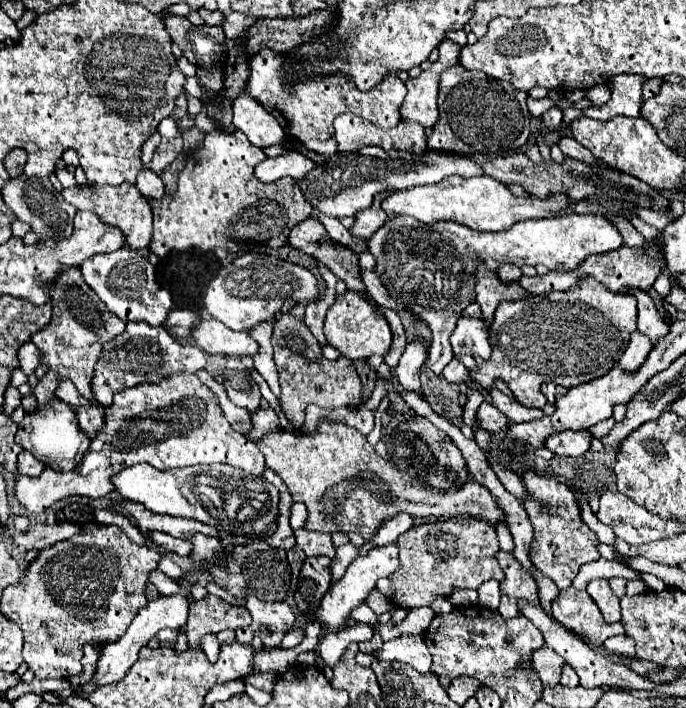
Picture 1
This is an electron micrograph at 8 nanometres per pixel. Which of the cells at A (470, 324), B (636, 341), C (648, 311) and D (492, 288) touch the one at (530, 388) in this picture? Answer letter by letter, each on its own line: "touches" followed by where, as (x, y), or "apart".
A: touches (490, 346)
B: touches (626, 346)
C: touches (636, 308)
D: touches (502, 303)

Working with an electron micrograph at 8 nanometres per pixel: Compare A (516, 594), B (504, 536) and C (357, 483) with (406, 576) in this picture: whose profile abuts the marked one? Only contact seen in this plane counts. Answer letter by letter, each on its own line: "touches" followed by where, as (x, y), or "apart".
A: touches (500, 566)
B: touches (497, 537)
C: touches (470, 515)

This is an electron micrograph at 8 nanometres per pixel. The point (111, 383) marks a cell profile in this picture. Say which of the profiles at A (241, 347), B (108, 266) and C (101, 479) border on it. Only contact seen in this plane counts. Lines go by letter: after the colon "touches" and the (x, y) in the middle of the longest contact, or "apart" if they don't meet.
A: touches (200, 347)
B: touches (145, 322)
C: touches (150, 382)

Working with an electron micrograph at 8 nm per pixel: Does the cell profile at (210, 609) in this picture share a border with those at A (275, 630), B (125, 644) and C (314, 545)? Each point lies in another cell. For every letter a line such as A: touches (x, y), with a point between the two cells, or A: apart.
A: touches (249, 612)
B: touches (188, 612)
C: apart

